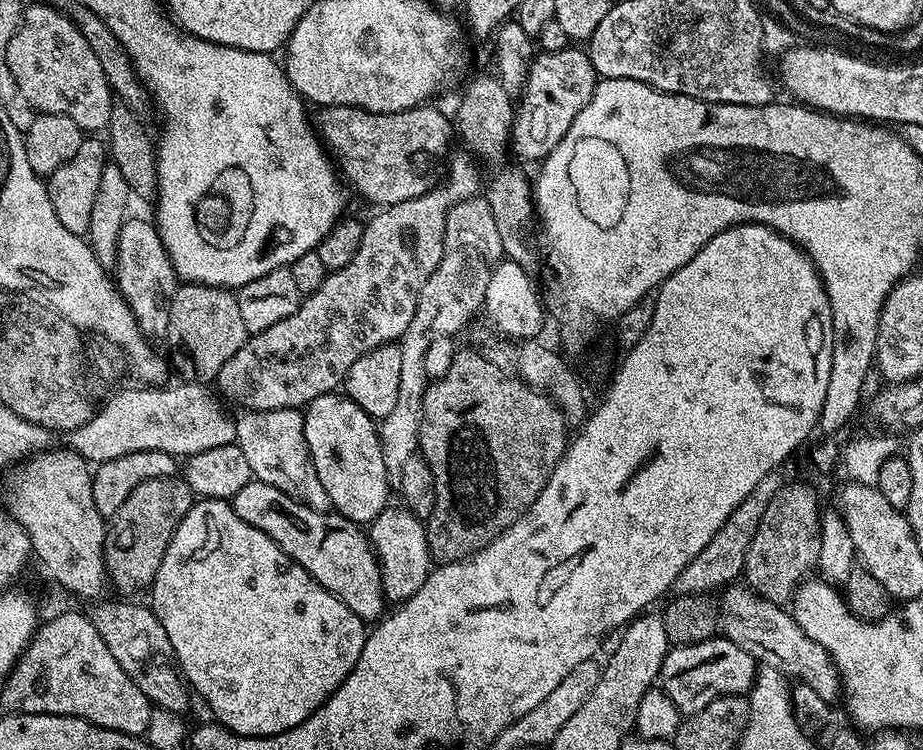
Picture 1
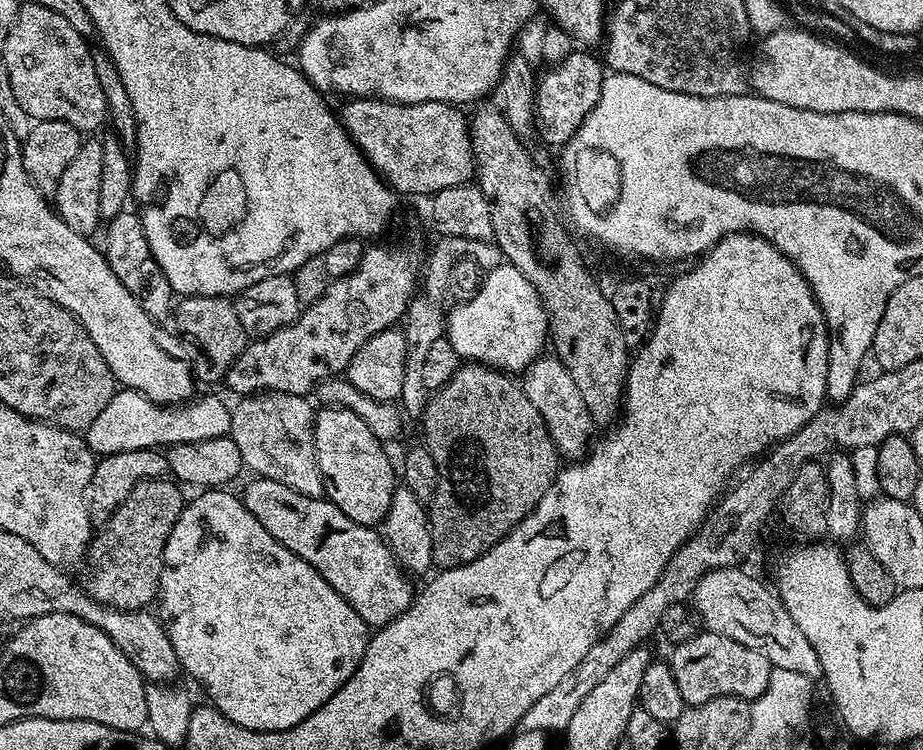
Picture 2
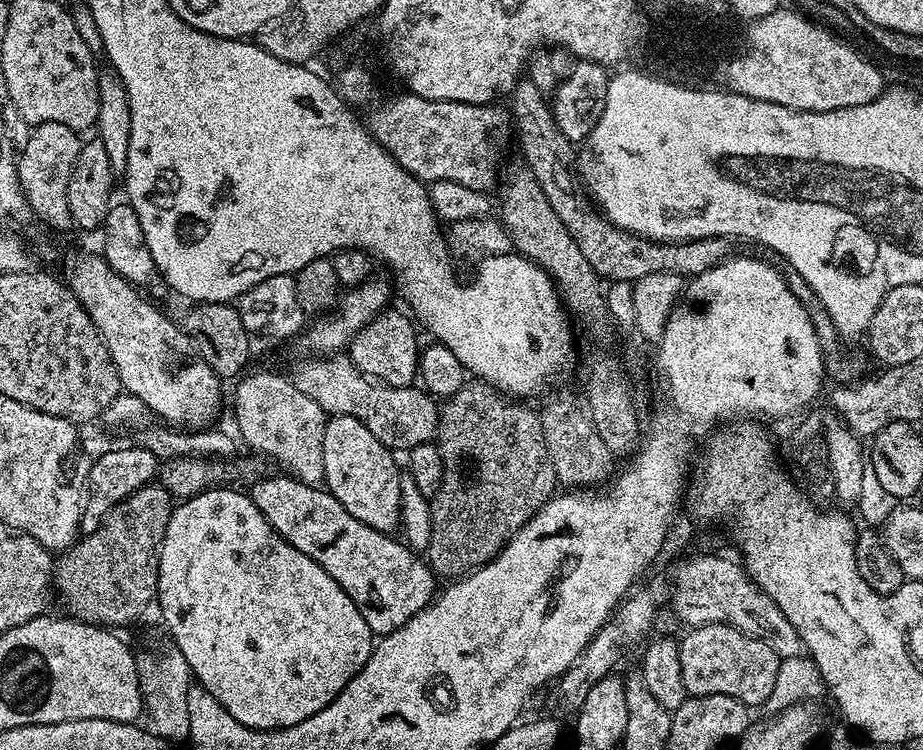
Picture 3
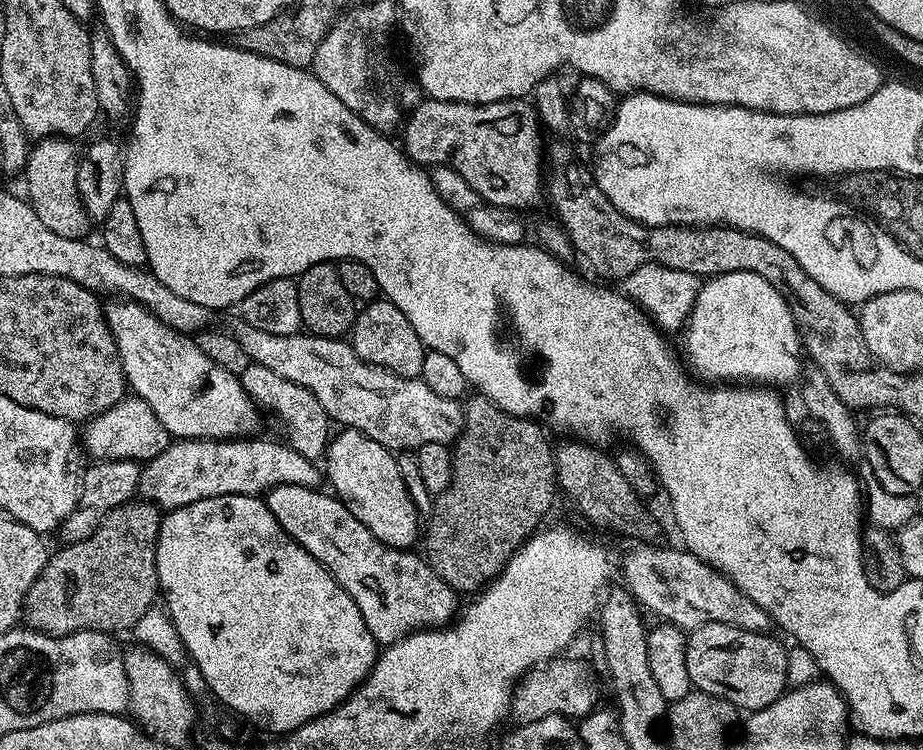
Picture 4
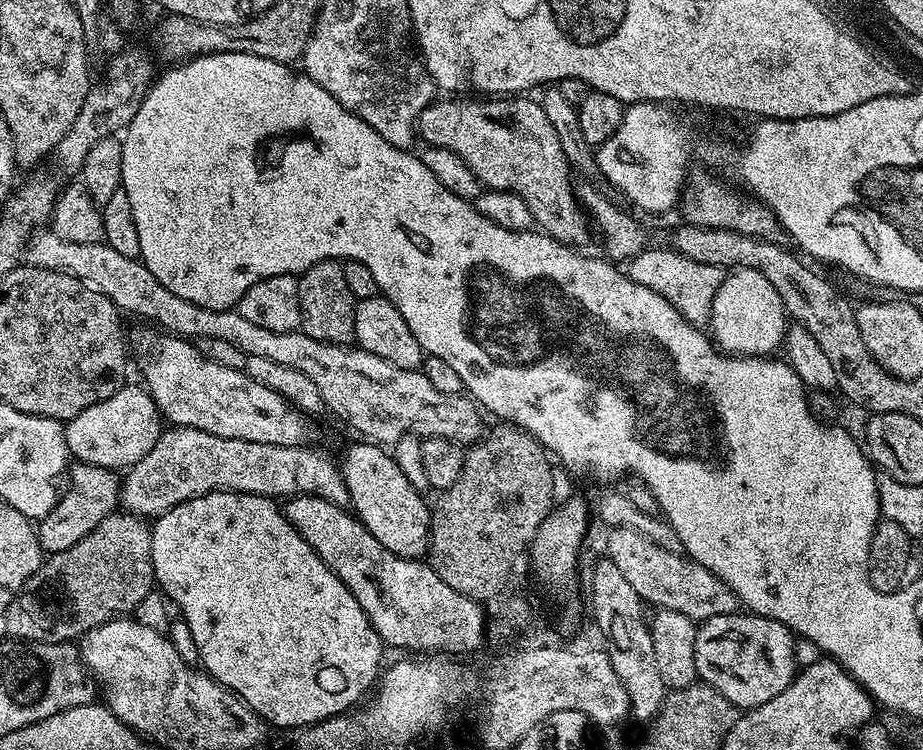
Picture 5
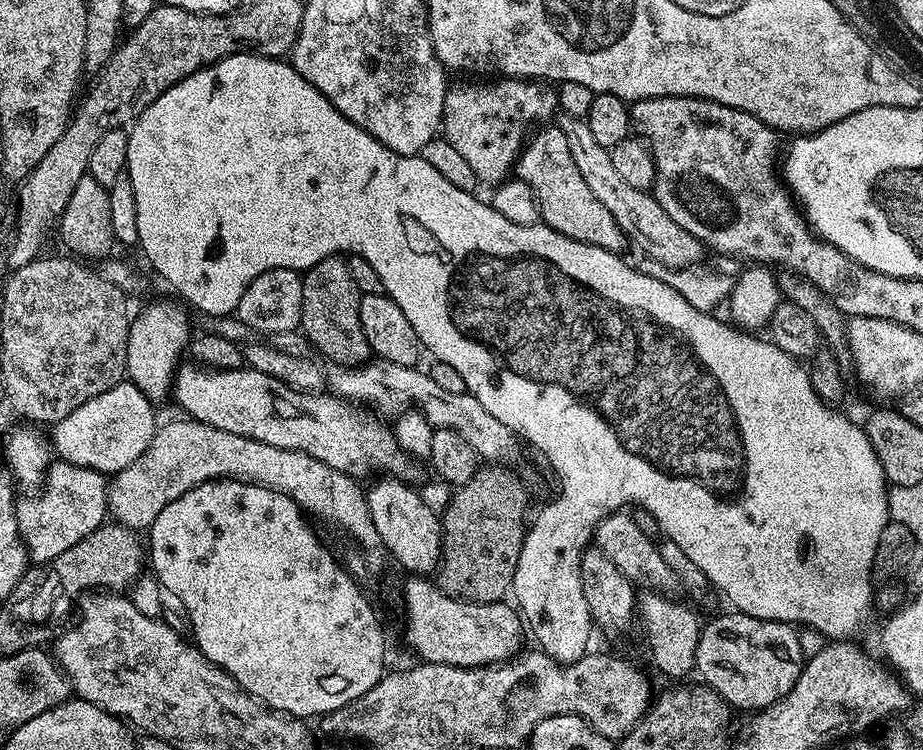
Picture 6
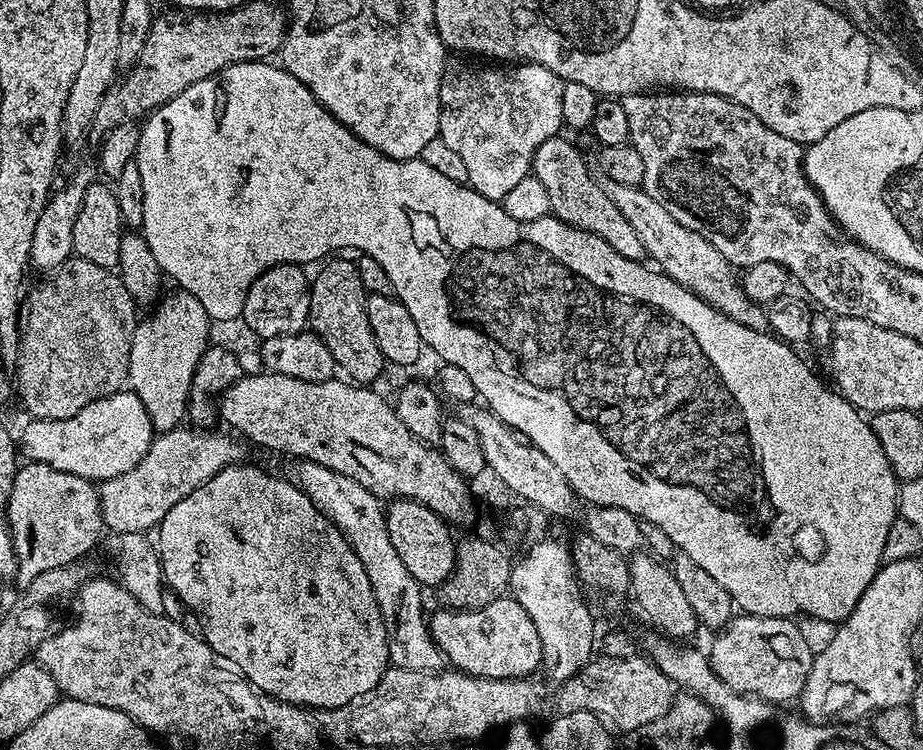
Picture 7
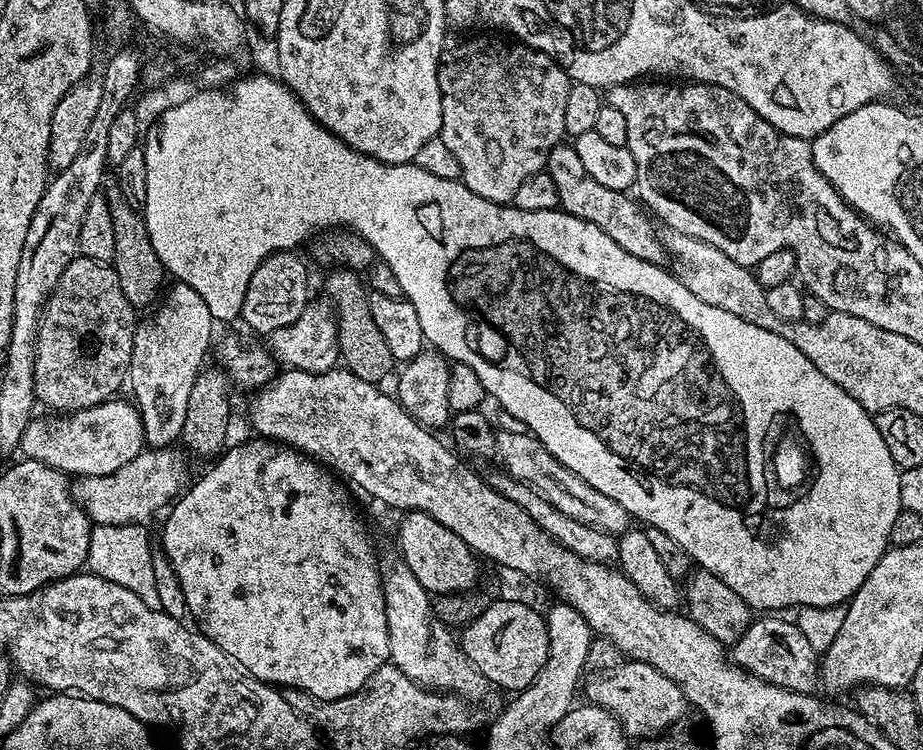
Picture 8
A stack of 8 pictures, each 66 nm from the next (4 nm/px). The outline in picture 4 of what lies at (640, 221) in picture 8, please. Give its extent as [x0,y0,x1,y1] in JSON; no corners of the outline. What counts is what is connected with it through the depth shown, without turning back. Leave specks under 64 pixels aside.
[402,98,546,210]

